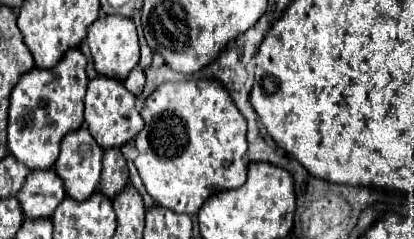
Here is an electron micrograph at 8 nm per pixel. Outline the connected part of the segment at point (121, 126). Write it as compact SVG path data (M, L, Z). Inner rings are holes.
M96 76L90 80L86 96L84 96L84 122L94 136L94 140L100 144L100 148L112 148L112 146L124 146L128 140L132 140L140 126L144 124L140 118L140 112L136 110L136 96L132 96L124 82L116 78Z

